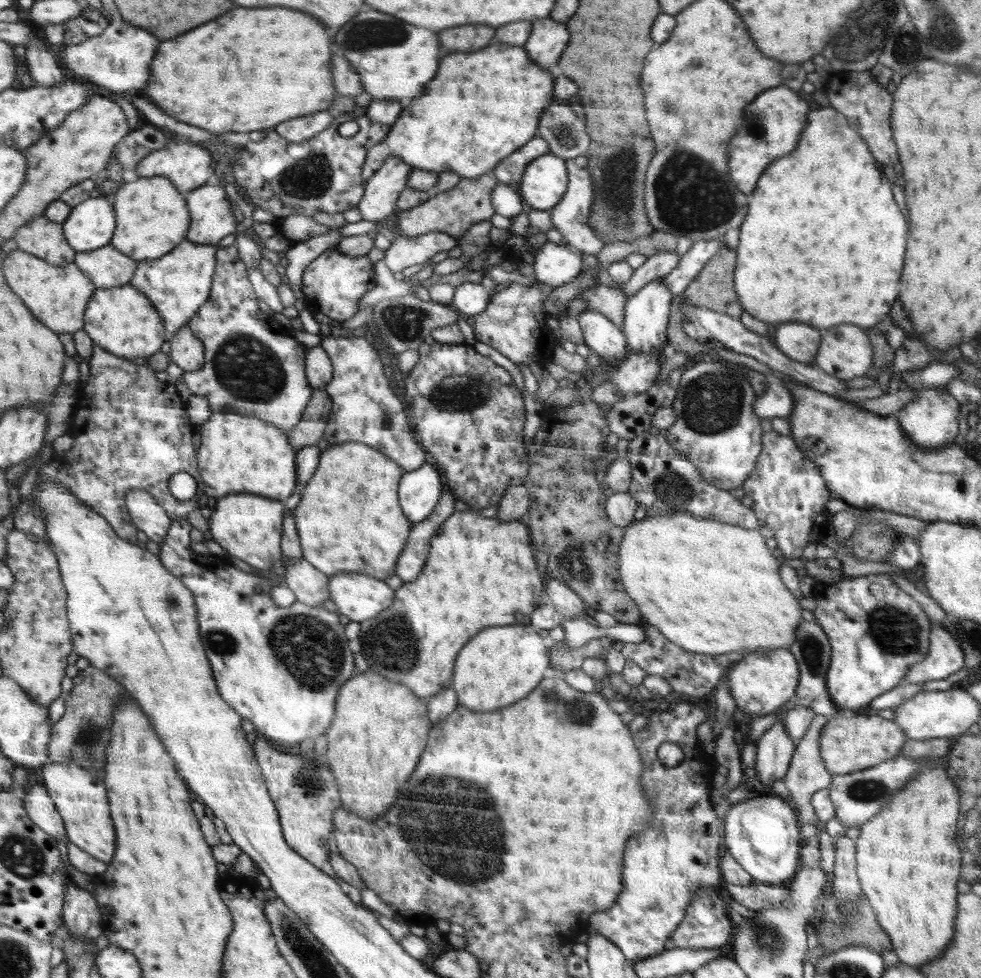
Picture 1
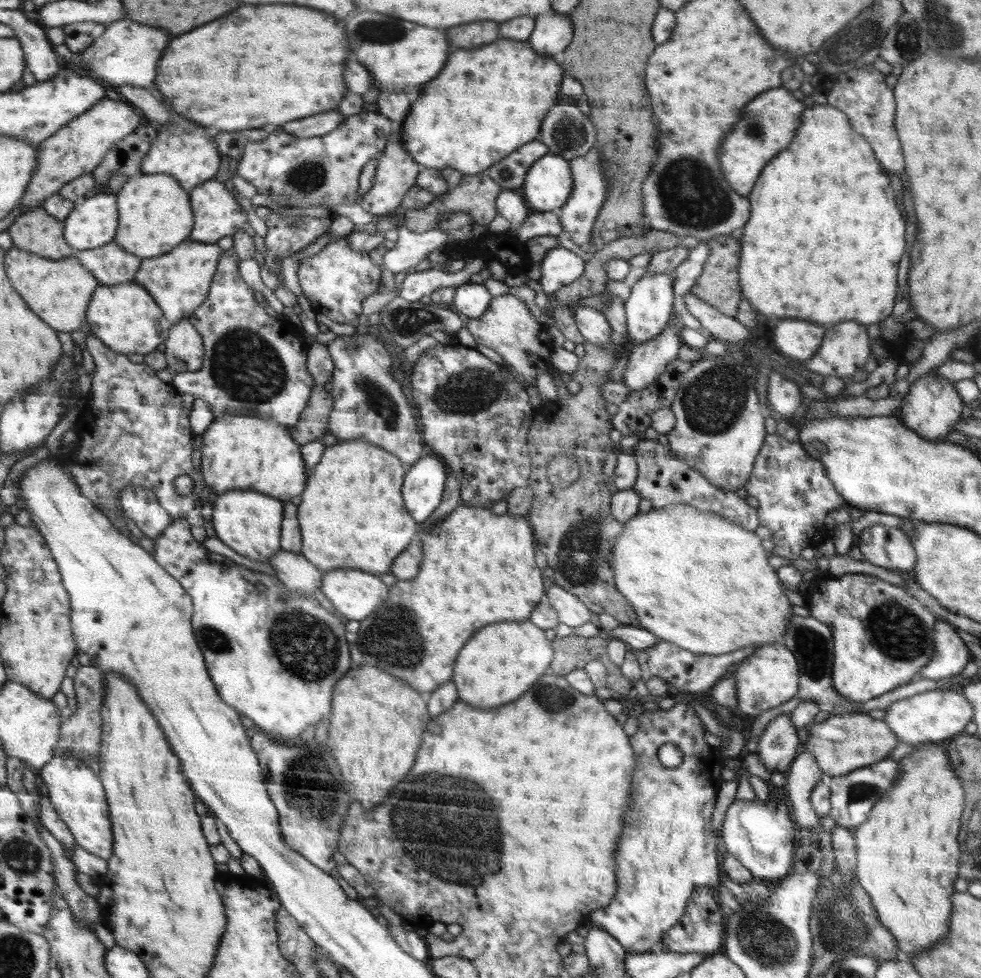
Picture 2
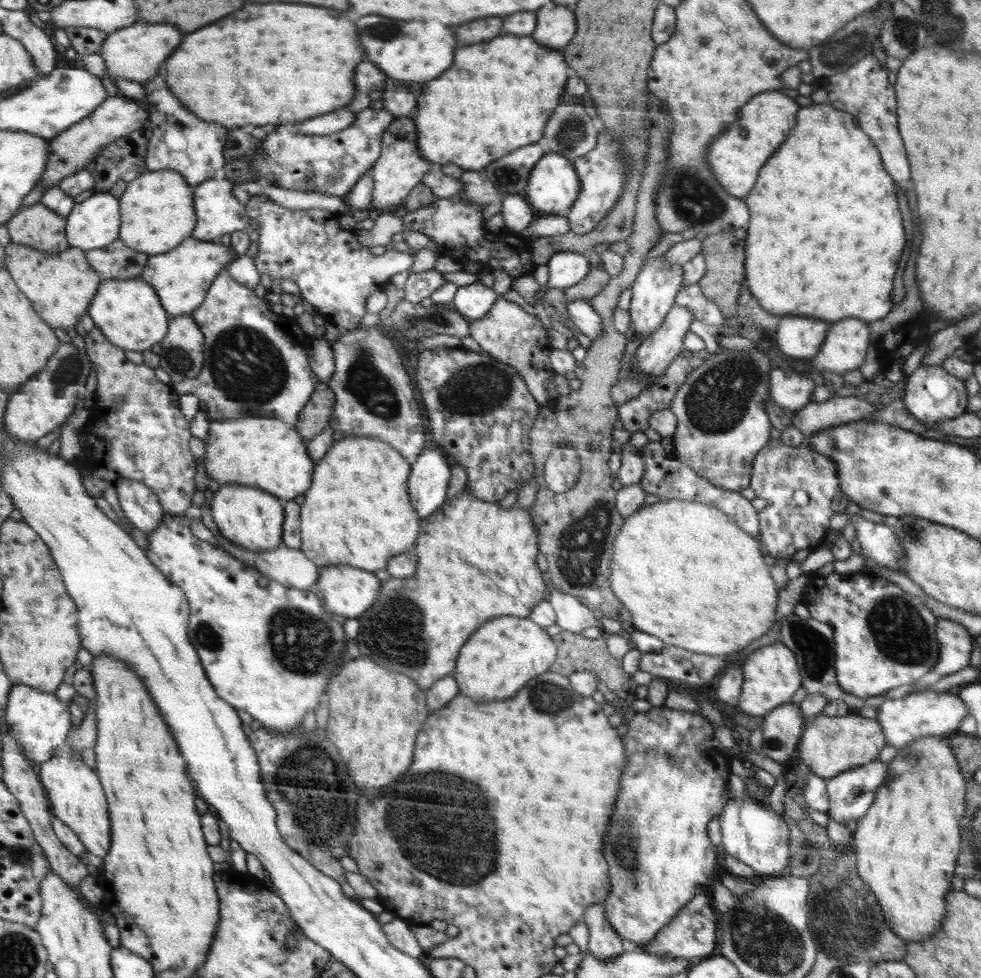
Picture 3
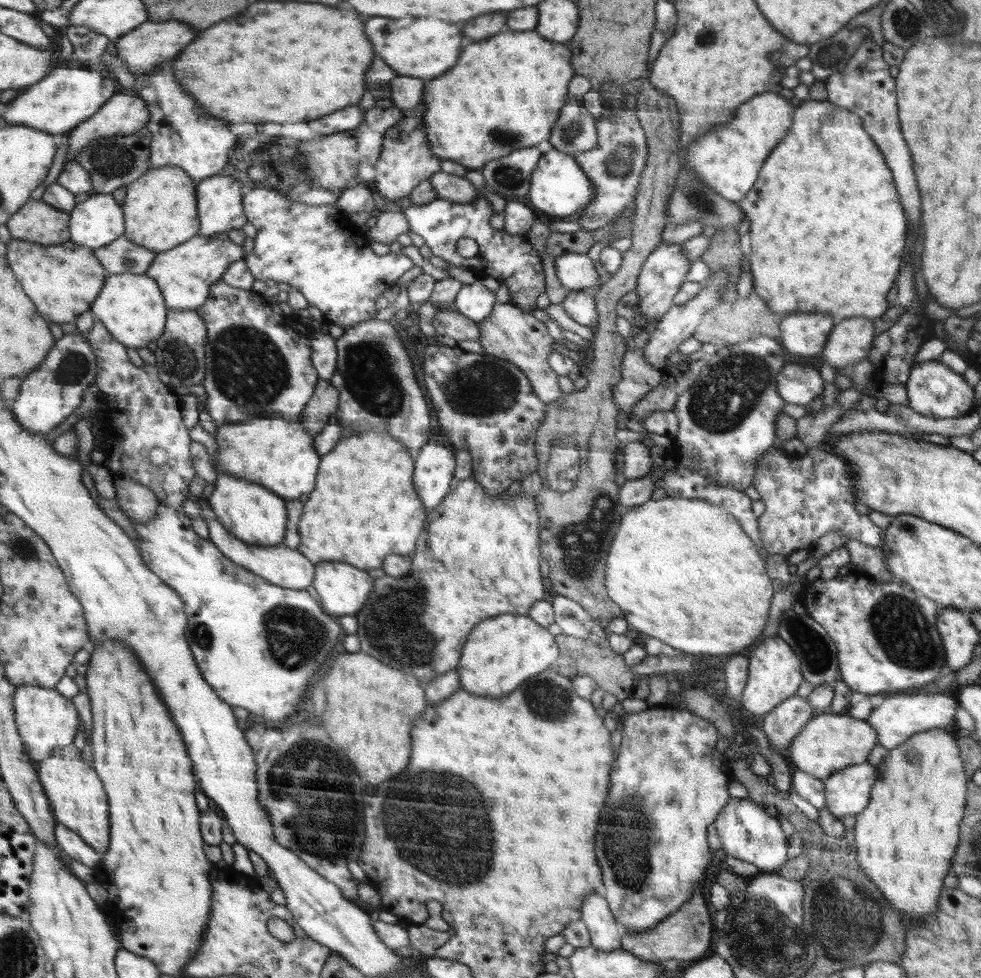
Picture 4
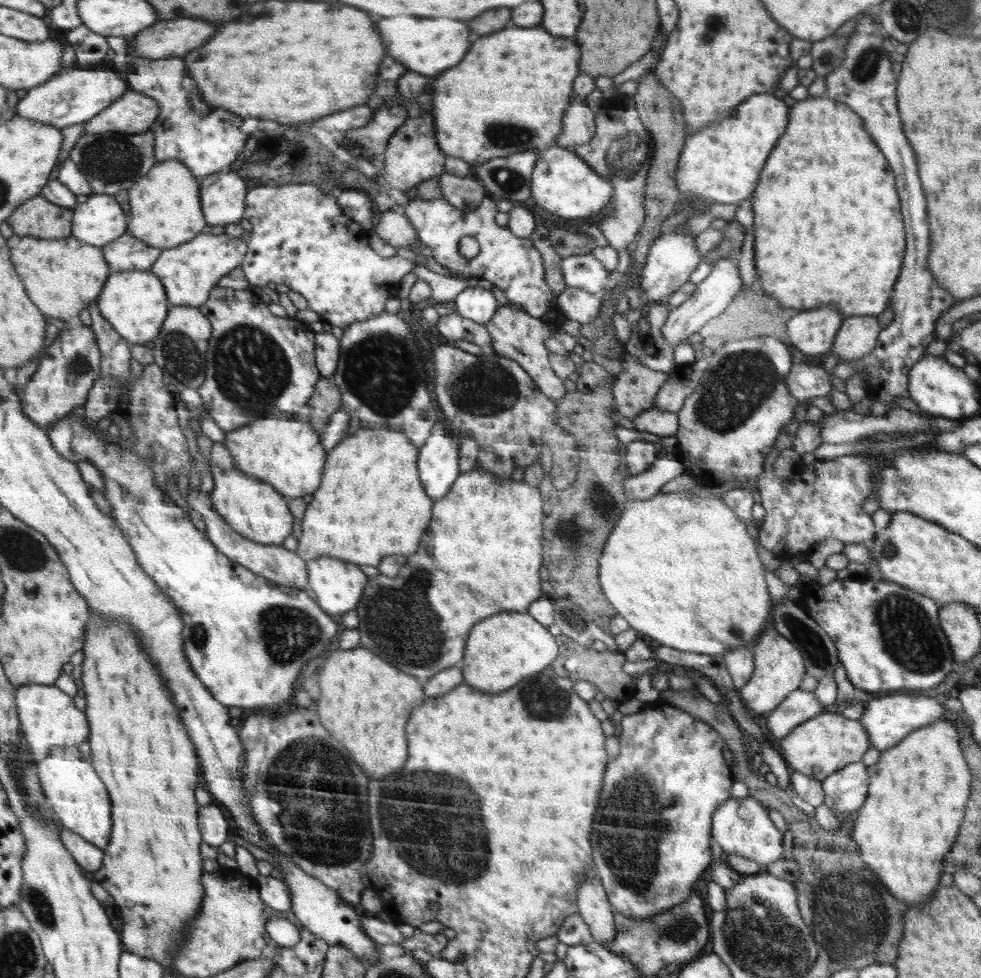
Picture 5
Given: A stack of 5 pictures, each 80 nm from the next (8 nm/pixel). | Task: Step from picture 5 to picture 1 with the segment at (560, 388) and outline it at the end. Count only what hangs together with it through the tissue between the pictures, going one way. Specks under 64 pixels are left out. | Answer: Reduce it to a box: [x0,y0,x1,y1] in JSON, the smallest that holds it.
[470,283,552,366]

